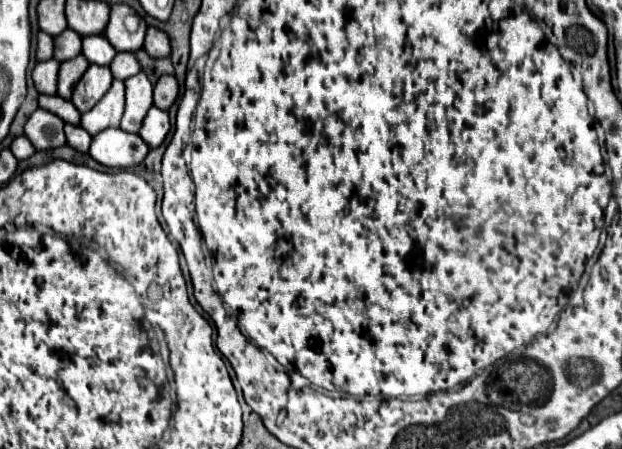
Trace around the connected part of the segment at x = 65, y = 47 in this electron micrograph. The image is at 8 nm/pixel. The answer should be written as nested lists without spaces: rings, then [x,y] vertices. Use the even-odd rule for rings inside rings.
[[[65,30],[53,38],[53,58],[57,62],[71,60],[81,54],[81,36],[73,30]]]

